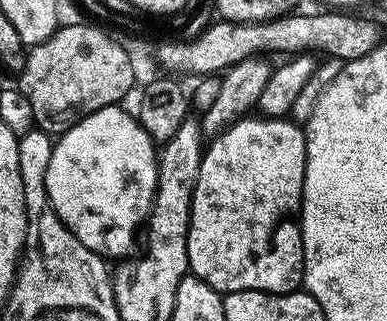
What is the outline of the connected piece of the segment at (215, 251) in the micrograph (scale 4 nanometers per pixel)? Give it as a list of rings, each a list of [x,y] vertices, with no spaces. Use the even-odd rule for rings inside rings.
[[[240,118],[216,133],[204,149],[191,202],[187,234],[189,272],[207,286],[226,292],[296,292],[305,279],[305,251],[300,223],[281,224],[301,211],[305,181],[305,129],[289,118]]]

